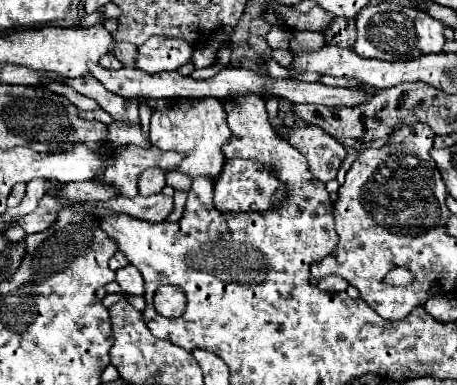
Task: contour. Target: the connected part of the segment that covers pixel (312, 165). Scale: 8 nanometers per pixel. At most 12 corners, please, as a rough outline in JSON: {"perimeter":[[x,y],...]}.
{"perimeter":[[283,127],[319,181],[331,181],[345,147],[319,127]]}

